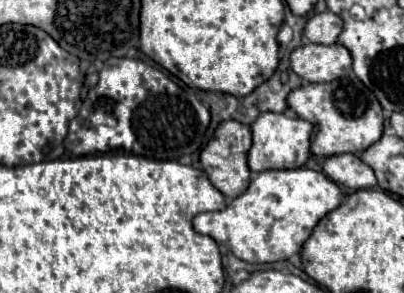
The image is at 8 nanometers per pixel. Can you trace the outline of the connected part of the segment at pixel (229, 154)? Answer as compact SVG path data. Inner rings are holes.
M223 121L217 131L215 137L207 143L207 147L201 151L201 163L203 169L209 177L209 181L227 197L227 199L235 199L237 195L241 195L241 191L245 191L245 187L249 187L249 165L247 165L247 153L251 149L251 129L239 121Z

